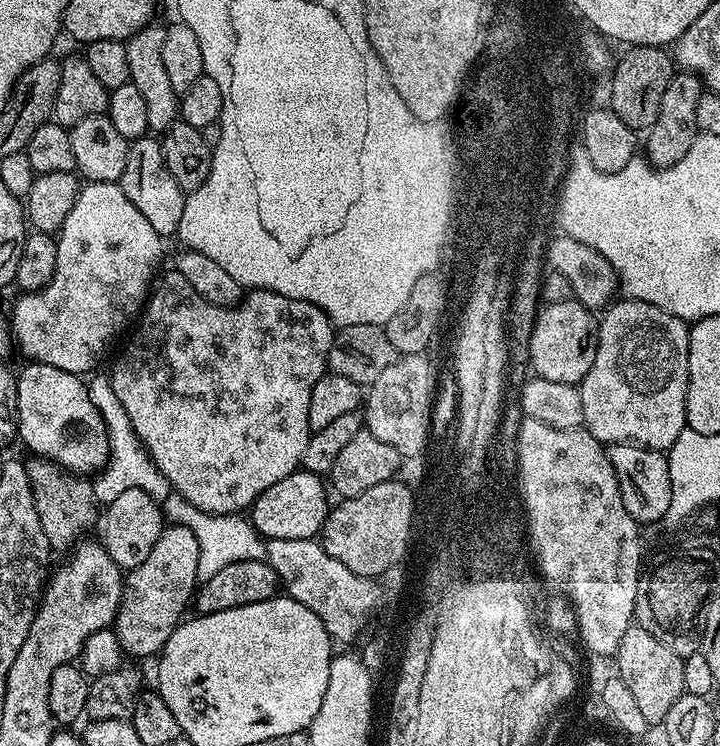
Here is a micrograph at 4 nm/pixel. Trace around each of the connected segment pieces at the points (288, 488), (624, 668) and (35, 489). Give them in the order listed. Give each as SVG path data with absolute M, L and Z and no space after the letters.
M297 470L286 474L282 482L274 482L270 490L262 490L262 494L254 501L250 509L250 523L265 541L286 538L287 540L310 540L319 537L320 527L328 517L329 489L315 472Z
M633 626L626 630L626 634L622 634L614 663L620 671L617 672L619 679L624 680L630 694L634 694L646 722L650 726L663 725L666 714L670 714L670 706L674 706L674 702L678 702L678 698L685 693L682 682L684 657L674 654L670 646L658 642L658 638L650 634L650 630Z
M32 458L29 461L24 464L24 469L26 478L30 478L30 490L34 494L34 510L38 510L38 522L42 522L42 530L48 539L48 547L53 550L71 549L78 538L87 533L84 531L92 523L93 527L98 520L96 492L88 481L91 479L59 468L48 460Z

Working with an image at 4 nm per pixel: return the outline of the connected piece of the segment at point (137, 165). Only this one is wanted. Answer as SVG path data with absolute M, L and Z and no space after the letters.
M155 135L140 136L129 143L126 170L122 170L122 178L118 183L126 198L130 198L134 206L138 206L139 212L146 217L146 222L154 226L161 238L175 237L179 233L186 193L178 186L178 182L174 182L174 174L166 170L160 141Z

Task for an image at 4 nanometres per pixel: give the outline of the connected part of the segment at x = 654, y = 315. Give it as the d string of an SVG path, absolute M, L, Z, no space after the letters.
M620 298L609 304L607 308L603 309L602 315L598 320L594 366L590 366L586 378L578 386L580 393L582 394L582 414L584 415L583 427L587 428L588 433L590 433L595 440L599 440L600 443L605 446L611 446L614 444L640 444L644 448L655 448L657 450L666 450L670 446L674 446L674 438L678 438L678 434L682 434L682 430L686 427L688 329L689 325L685 323L685 321L679 320L674 314L666 314L666 310L662 310L658 306L647 304L641 300Z

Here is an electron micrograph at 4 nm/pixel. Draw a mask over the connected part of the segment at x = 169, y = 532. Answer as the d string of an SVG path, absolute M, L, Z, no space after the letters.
M169 523L154 542L146 562L131 569L124 578L124 596L116 611L114 631L129 657L155 657L164 648L170 634L185 619L184 607L189 607L198 587L197 574L198 538L194 538L194 530Z

